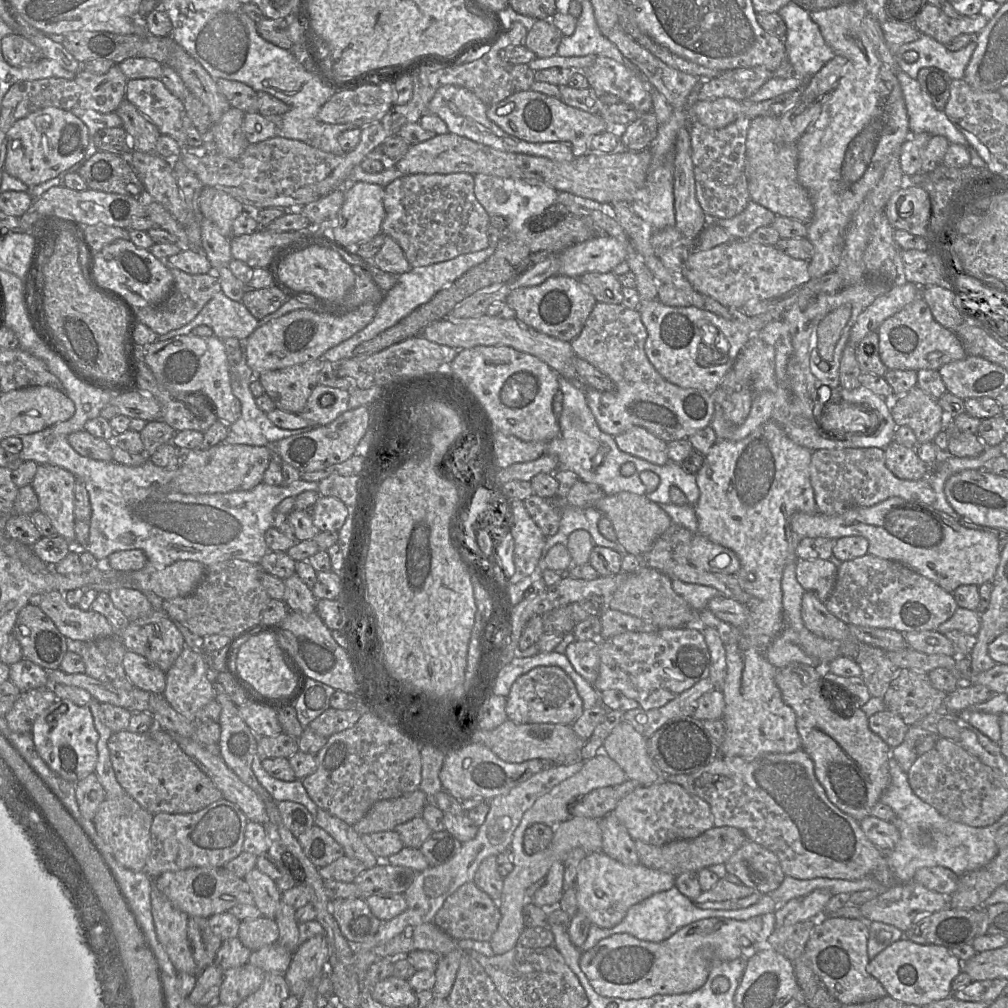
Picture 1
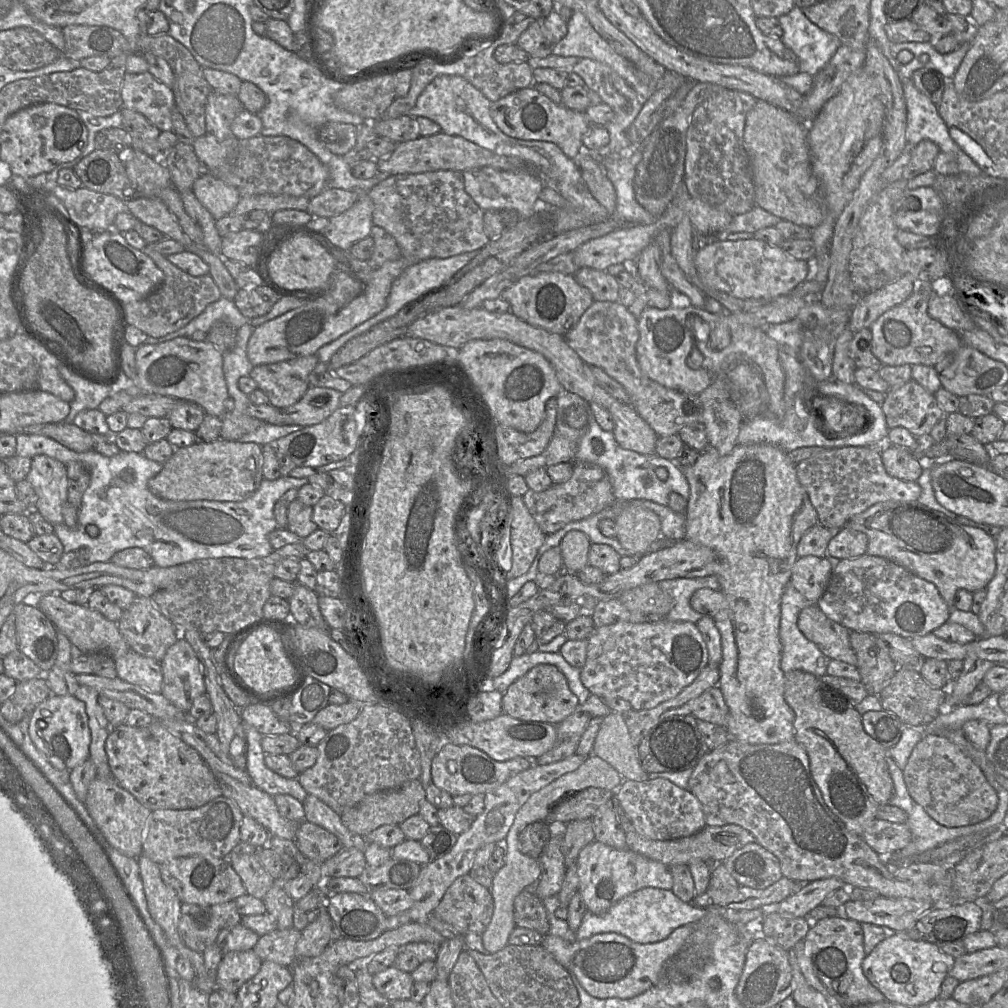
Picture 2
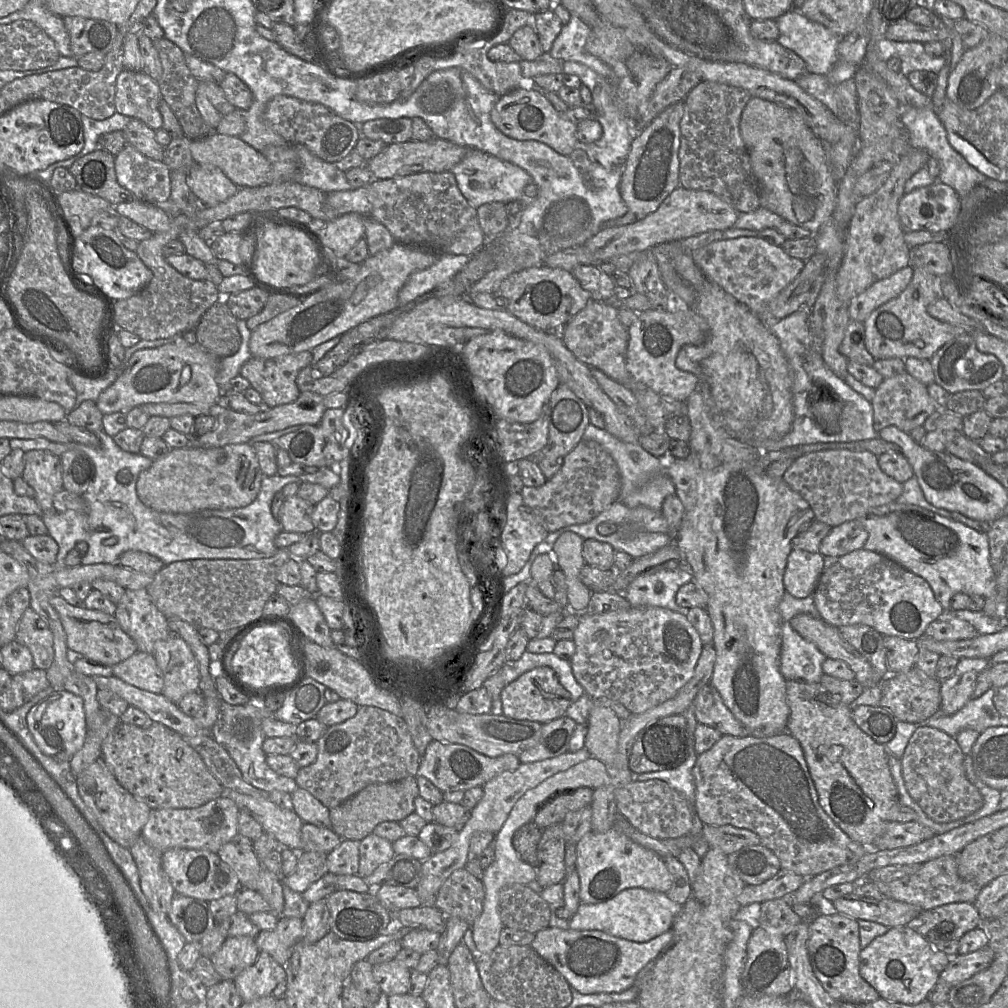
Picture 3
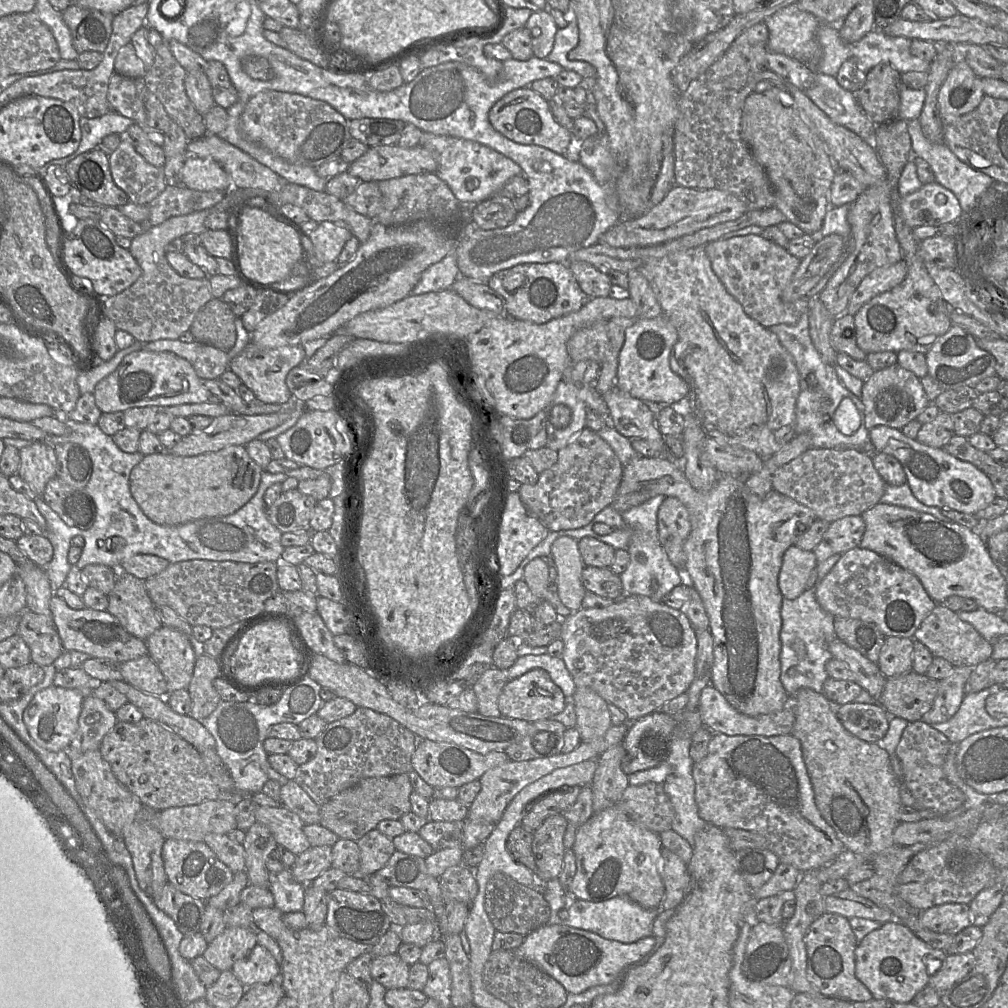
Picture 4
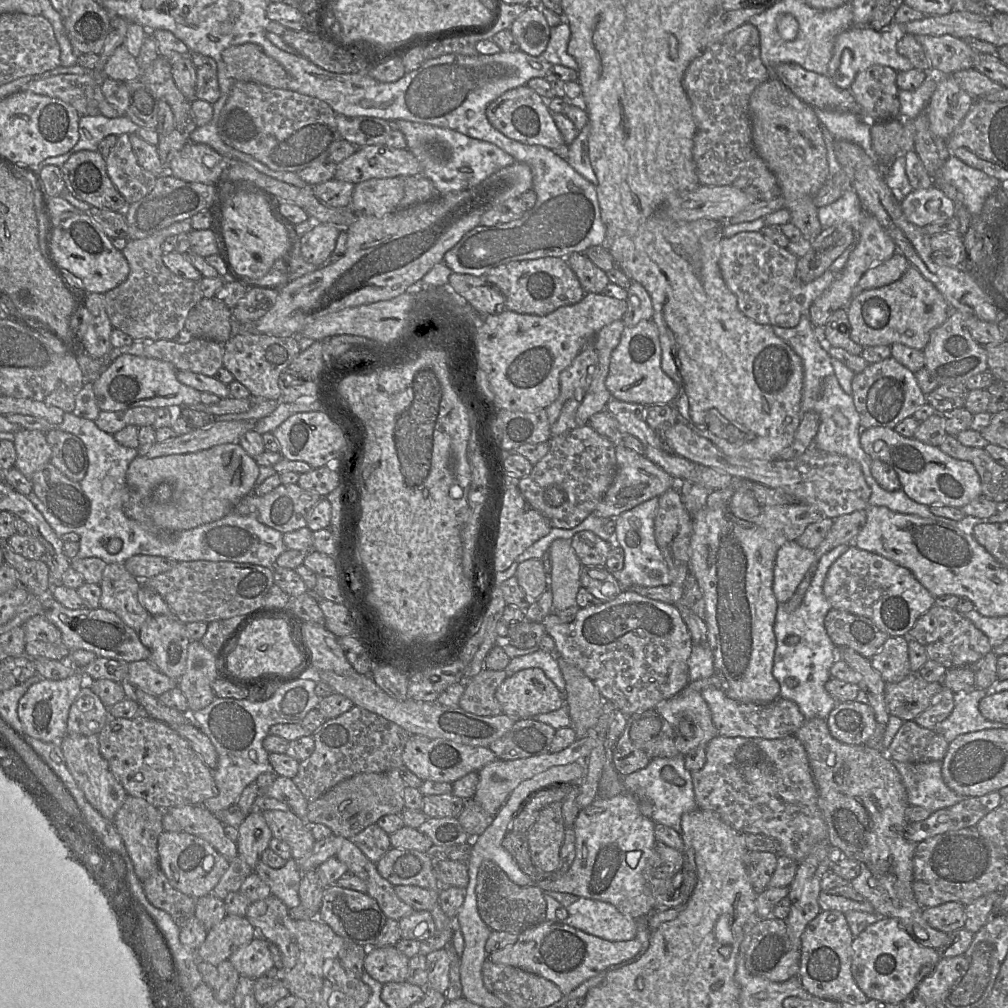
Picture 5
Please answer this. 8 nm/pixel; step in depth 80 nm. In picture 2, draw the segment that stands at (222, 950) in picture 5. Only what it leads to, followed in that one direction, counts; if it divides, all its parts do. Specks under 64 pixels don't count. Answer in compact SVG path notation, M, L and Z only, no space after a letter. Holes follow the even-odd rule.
M253 949L224 954L217 969L216 989L236 993L259 972L261 964Z

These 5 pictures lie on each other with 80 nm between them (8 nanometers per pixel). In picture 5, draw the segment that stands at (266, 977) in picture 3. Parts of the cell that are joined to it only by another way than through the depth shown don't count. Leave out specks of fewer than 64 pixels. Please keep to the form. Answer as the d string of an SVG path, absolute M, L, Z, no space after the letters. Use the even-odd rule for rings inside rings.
M258 935L229 957L240 976L256 980L265 976L274 967L269 943Z

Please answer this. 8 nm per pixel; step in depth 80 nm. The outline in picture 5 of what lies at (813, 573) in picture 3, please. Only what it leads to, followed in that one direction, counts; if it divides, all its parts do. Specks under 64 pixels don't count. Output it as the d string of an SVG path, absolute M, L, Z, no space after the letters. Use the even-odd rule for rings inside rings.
M796 540L779 548L772 585L778 604L784 604L793 596L814 561L814 551L800 546Z

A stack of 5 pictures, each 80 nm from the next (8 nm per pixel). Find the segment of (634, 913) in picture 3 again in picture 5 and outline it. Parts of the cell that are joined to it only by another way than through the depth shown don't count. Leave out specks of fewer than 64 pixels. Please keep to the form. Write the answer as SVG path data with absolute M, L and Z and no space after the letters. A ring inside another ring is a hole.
M579 897L568 908L568 917L563 923L609 941L626 941L636 938L639 922L623 914L613 904Z

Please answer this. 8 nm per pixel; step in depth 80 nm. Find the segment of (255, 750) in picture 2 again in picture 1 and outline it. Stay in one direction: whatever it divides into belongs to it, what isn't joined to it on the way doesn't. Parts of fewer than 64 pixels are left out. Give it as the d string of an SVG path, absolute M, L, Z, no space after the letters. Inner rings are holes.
M259 753L254 757L252 770L259 783L267 790L275 802L292 801L304 805L314 817L319 807L309 797L301 780L286 782L272 777L262 765L262 757Z

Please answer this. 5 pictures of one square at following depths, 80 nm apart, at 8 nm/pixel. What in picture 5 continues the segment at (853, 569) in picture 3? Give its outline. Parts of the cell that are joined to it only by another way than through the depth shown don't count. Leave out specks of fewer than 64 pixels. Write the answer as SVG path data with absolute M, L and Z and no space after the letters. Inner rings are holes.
M854 544L829 568L823 594L832 608L867 617L891 637L906 635L917 619L935 605L935 597L909 569Z

